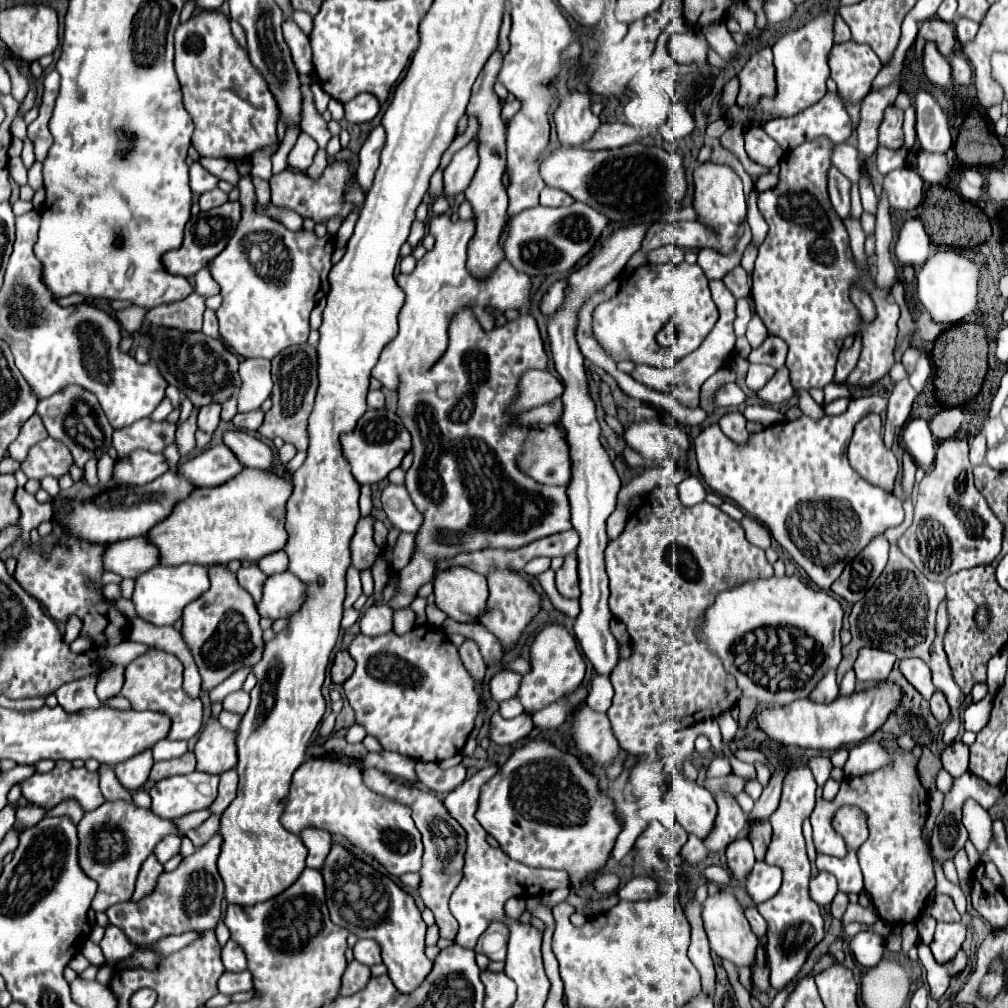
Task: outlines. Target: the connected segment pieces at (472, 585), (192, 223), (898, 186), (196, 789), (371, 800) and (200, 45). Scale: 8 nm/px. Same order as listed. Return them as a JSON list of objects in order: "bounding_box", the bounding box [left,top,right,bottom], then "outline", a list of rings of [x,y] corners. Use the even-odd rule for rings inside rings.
[{"bounding_box":[433,567,489,623],"outline":[[[449,567],[435,575],[433,595],[435,605],[447,617],[459,623],[473,623],[485,611],[489,587],[485,575],[469,571],[469,567]]]},{"bounding_box":[163,201,241,277],"outline":[[[235,201],[235,203],[225,203],[221,207],[215,207],[215,209],[209,209],[205,213],[201,213],[201,227],[199,227],[199,219],[197,217],[191,217],[187,227],[185,227],[185,239],[183,239],[183,245],[179,249],[173,249],[173,251],[167,251],[163,255],[163,265],[165,265],[165,271],[171,273],[171,275],[181,275],[181,277],[193,277],[199,269],[207,267],[209,261],[213,261],[227,245],[229,237],[235,233],[235,227],[241,219],[241,205]]]},{"bounding_box":[883,167,923,211],"outline":[[[909,167],[895,169],[885,175],[883,189],[889,199],[889,207],[897,211],[911,211],[923,199],[923,179]]]},{"bounding_box":[149,771,219,819],"outline":[[[199,771],[161,779],[149,791],[153,799],[151,811],[159,817],[175,819],[191,811],[207,809],[217,797],[217,785],[219,777],[199,777]]]},{"bounding_box":[281,757,423,877],"outline":[[[315,757],[295,771],[281,823],[295,835],[305,827],[317,827],[331,835],[341,835],[347,843],[379,861],[395,877],[419,871],[421,867],[423,845],[409,807],[371,791],[363,783],[363,771],[357,765],[349,765],[339,759]]]},{"bounding_box":[175,11,279,161],"outline":[[[199,11],[175,31],[175,73],[183,89],[183,105],[195,123],[193,147],[203,157],[251,161],[255,151],[279,147],[279,107],[249,61],[247,51],[233,39],[229,19],[221,11]]]}]

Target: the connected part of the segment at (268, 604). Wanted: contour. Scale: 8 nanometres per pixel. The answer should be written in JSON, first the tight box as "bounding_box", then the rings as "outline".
{"bounding_box":[257,571,305,617],"outline":[[[289,571],[271,575],[263,587],[263,599],[257,605],[261,617],[289,617],[297,607],[305,603],[305,583],[293,577]]]}

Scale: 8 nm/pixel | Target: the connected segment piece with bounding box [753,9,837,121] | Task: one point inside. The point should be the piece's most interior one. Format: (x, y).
(801, 56)

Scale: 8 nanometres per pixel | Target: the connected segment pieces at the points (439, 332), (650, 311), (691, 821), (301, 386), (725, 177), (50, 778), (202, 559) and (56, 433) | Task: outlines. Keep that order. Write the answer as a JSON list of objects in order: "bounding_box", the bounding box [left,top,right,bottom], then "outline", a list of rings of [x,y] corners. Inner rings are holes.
[{"bounding_box":[371,215,531,389],"outline":[[[437,215],[431,219],[429,229],[433,229],[435,247],[425,253],[421,261],[417,261],[417,267],[413,273],[405,275],[401,273],[397,277],[397,285],[405,293],[405,303],[399,311],[399,333],[397,337],[385,345],[381,351],[379,363],[373,367],[371,375],[383,383],[387,389],[397,389],[399,375],[411,369],[429,369],[447,349],[447,327],[449,317],[465,307],[473,305],[473,313],[477,315],[479,323],[485,331],[495,327],[495,319],[503,315],[509,309],[521,309],[531,299],[531,277],[515,271],[515,267],[501,259],[497,265],[497,271],[489,275],[489,279],[473,279],[467,269],[467,247],[469,239],[473,239],[475,223],[473,217],[467,221],[451,221],[447,215]],[[487,307],[495,311],[487,311]]]},{"bounding_box":[593,263,718,367],"outline":[[[647,263],[633,271],[615,299],[601,303],[593,311],[593,333],[601,345],[609,349],[615,361],[631,359],[655,367],[673,367],[679,357],[699,347],[718,317],[718,309],[707,287],[707,277],[699,265]],[[671,321],[677,327],[677,343],[671,349],[663,349],[657,345],[655,335]]]},{"bounding_box":[669,769,717,839],"outline":[[[675,769],[669,781],[669,799],[681,827],[699,839],[705,839],[713,829],[717,815],[717,805],[711,793],[697,785],[697,781],[689,781],[683,769]]]},{"bounding_box":[259,343,319,451],"outline":[[[301,343],[297,347],[287,347],[281,355],[275,355],[271,361],[271,375],[273,375],[273,393],[271,401],[273,407],[265,413],[263,425],[259,427],[259,435],[267,439],[281,437],[285,443],[293,443],[297,451],[307,451],[309,435],[307,435],[307,421],[313,411],[313,399],[319,387],[317,379],[317,347],[309,343]]]},{"bounding_box":[693,159,747,229],"outline":[[[709,159],[695,169],[693,181],[695,181],[693,207],[699,213],[699,221],[709,223],[713,229],[741,227],[745,223],[747,205],[745,205],[745,195],[743,195],[743,181],[739,179],[739,175],[729,165],[715,163]]]},{"bounding_box":[21,763,105,811],"outline":[[[57,763],[49,773],[35,773],[33,777],[25,779],[25,783],[21,783],[21,793],[29,803],[41,805],[45,809],[51,809],[69,797],[75,797],[81,803],[83,811],[93,811],[105,801],[99,791],[99,775],[89,773],[85,767],[75,769],[71,763]]]},{"bounding_box":[147,469,293,565],"outline":[[[243,469],[231,481],[219,487],[195,489],[185,501],[181,501],[175,511],[153,527],[147,535],[159,547],[161,565],[181,565],[181,563],[197,563],[197,565],[227,565],[229,561],[259,561],[261,557],[285,549],[285,503],[293,491],[291,479],[285,475],[277,475],[273,471],[261,469]]]},{"bounding_box":[37,385,113,469],"outline":[[[77,385],[63,387],[55,395],[51,395],[49,399],[39,401],[37,413],[41,415],[47,433],[55,439],[61,439],[69,447],[69,451],[73,453],[75,465],[79,469],[83,469],[83,465],[89,459],[101,457],[103,453],[107,453],[107,449],[111,447],[113,427],[105,419],[105,411],[101,411],[101,405],[97,403],[97,397],[91,391],[85,391],[83,387],[77,387]]]}]

